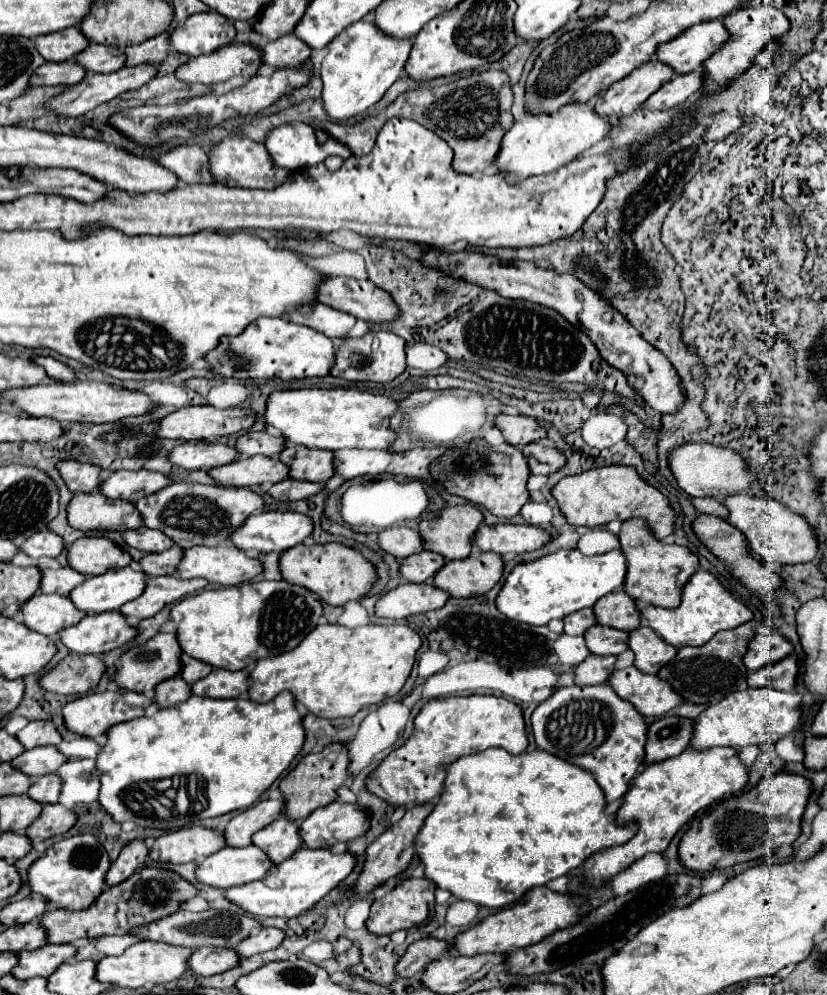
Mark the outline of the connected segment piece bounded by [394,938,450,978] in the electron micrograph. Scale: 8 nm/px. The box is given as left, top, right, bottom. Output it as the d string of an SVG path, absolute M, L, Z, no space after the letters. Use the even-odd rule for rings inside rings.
M422 938L408 946L404 956L394 964L394 970L400 978L414 978L416 974L420 974L420 970L424 970L428 962L432 962L432 958L444 956L448 950L450 942L436 938Z

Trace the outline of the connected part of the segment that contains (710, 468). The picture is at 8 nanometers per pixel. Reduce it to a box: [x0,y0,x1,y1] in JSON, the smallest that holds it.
[668,442,748,500]

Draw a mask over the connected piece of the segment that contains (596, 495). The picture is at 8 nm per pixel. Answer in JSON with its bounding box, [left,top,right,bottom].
[552,466,674,540]

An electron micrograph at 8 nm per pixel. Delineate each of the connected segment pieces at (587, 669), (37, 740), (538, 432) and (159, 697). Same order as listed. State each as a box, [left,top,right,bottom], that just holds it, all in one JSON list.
[[574,656,614,684],[16,722,62,750],[494,414,546,446],[154,676,190,708]]

